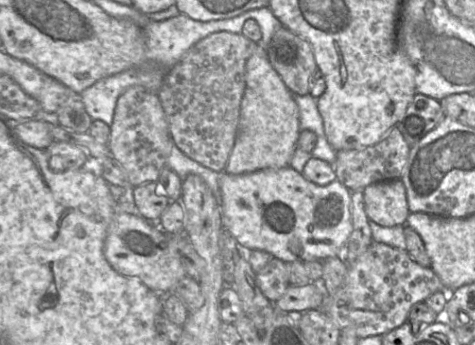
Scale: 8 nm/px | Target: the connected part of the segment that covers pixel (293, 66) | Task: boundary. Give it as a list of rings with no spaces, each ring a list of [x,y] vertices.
[[[280,27],[265,47],[268,60],[292,94],[309,93],[317,69],[309,42],[286,27]]]

